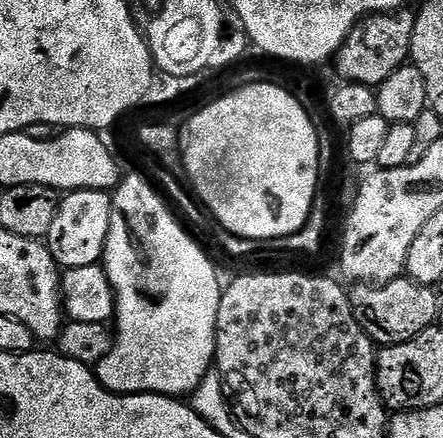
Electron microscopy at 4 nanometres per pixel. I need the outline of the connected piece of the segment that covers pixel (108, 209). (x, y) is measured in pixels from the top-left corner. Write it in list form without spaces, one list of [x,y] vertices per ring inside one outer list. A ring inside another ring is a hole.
[[[82,188],[76,192],[68,192],[60,199],[59,209],[53,217],[53,227],[45,237],[47,249],[59,263],[60,269],[93,266],[102,261],[103,251],[109,238],[112,211],[113,200],[106,192]]]

